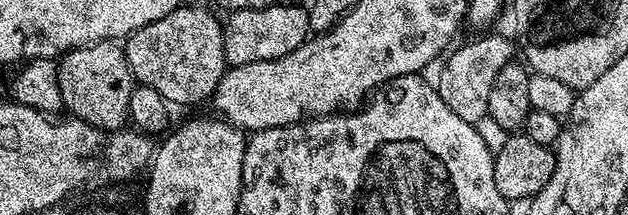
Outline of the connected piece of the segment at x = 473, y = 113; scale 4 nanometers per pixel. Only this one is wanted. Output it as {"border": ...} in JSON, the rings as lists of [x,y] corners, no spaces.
{"border":[[[487,34],[484,38],[475,38],[464,46],[458,46],[446,55],[442,63],[444,66],[439,74],[437,89],[441,100],[449,104],[449,109],[455,115],[461,116],[461,120],[466,122],[477,123],[487,117],[489,92],[493,88],[493,80],[497,80],[497,72],[501,72],[501,68],[508,66],[516,57],[517,46],[512,39],[510,42],[503,34]]]}

